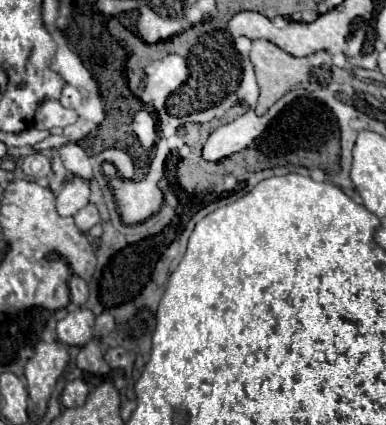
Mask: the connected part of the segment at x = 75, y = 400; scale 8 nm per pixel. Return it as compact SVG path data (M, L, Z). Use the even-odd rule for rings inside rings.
M72 380L64 386L64 392L62 392L62 404L66 408L76 408L76 406L82 406L88 398L88 384L84 380Z

